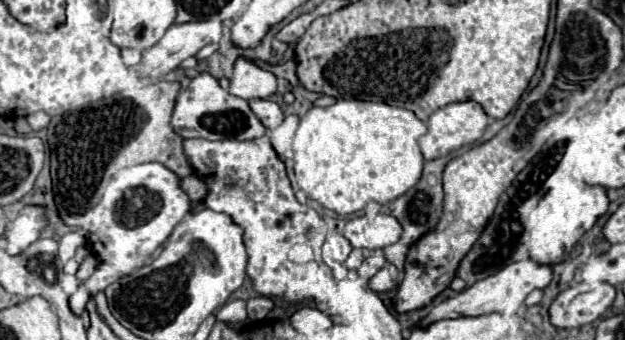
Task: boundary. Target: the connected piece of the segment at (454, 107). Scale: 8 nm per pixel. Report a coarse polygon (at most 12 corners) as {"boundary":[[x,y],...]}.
{"boundary":[[475,101],[449,103],[419,139],[425,161],[481,139],[489,117]]}

